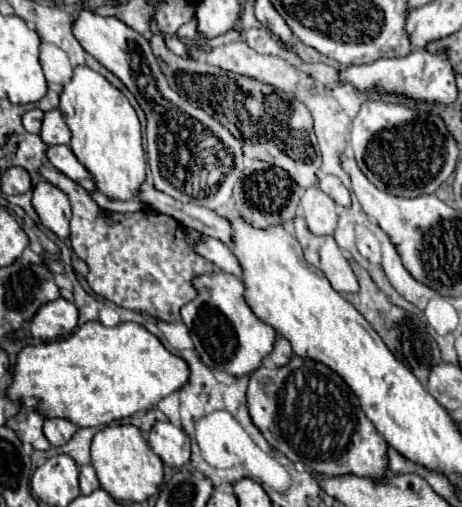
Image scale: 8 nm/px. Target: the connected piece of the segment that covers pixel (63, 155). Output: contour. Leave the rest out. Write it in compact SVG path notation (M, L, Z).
M50 145L46 149L46 159L66 177L70 177L72 181L76 181L78 185L82 185L86 191L94 191L96 185L90 177L90 173L86 171L86 167L76 159L76 155L72 155L68 145Z

